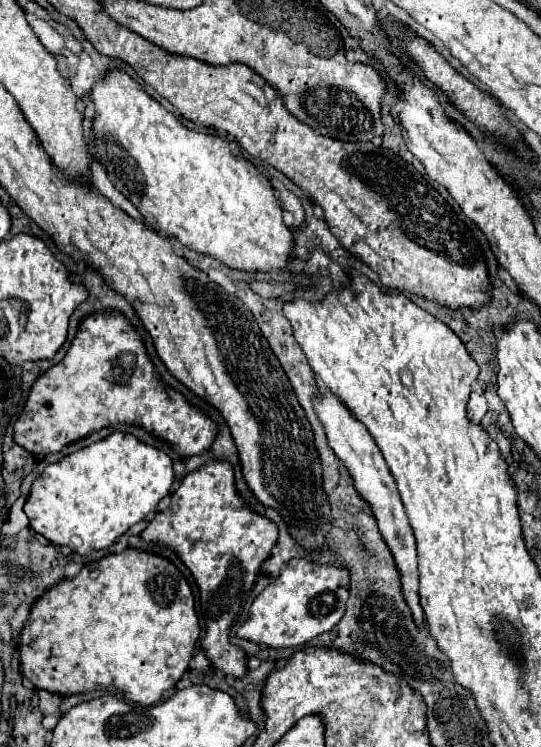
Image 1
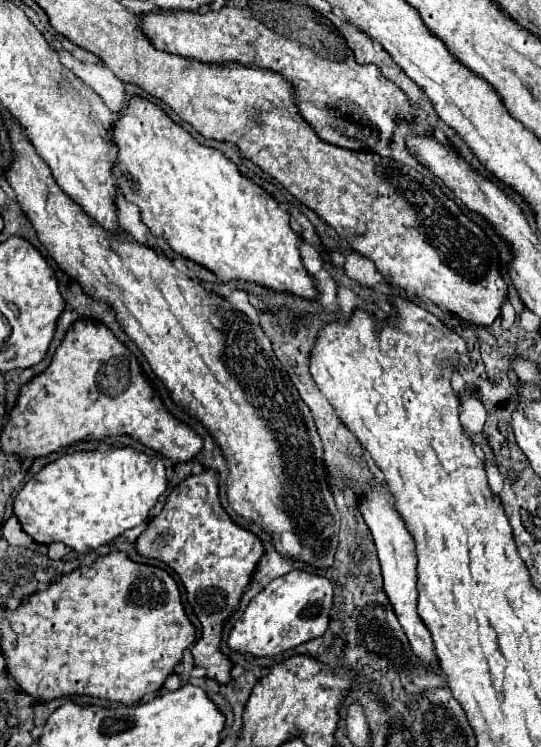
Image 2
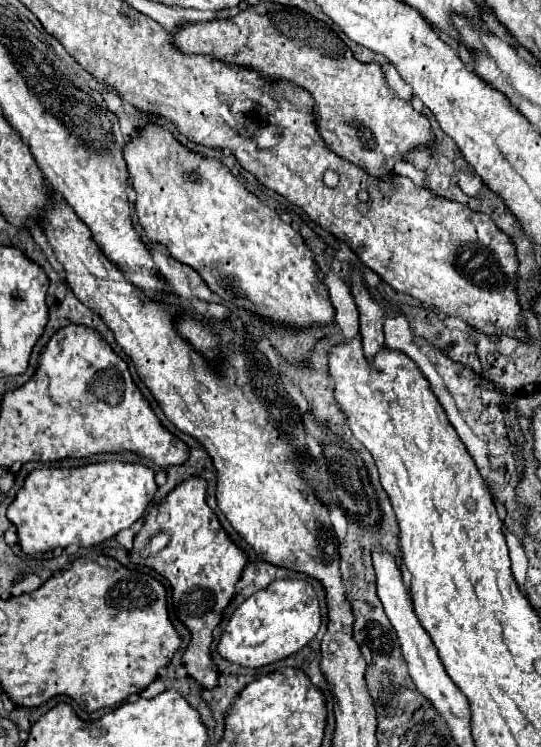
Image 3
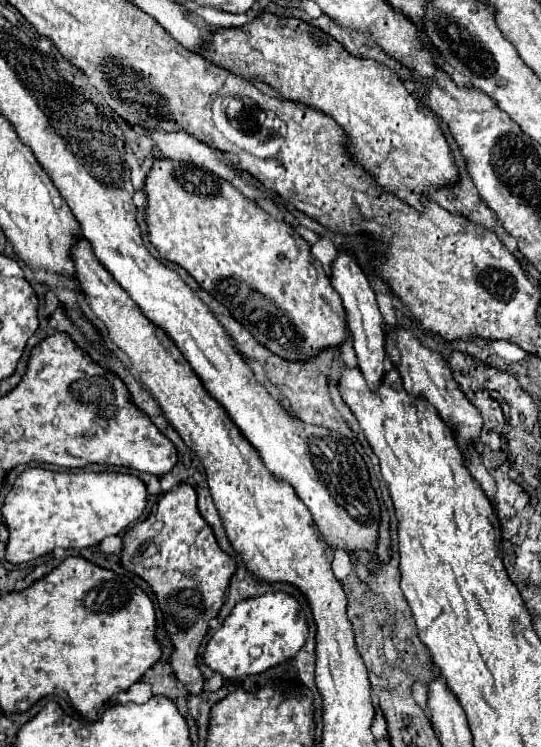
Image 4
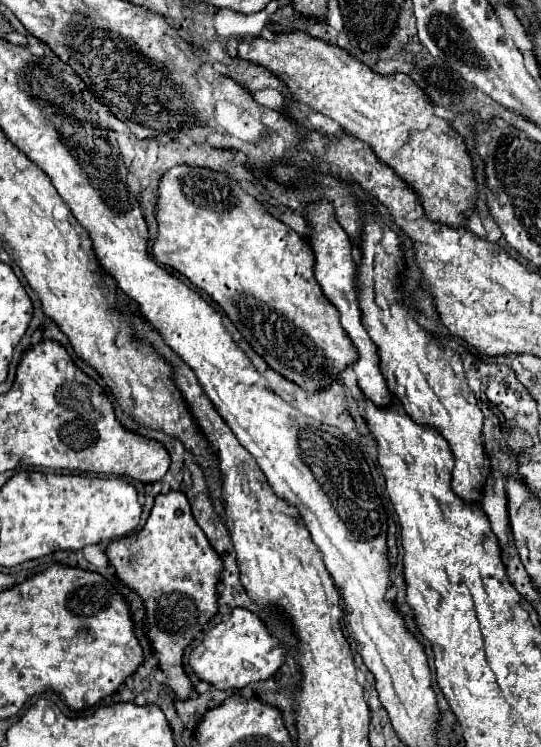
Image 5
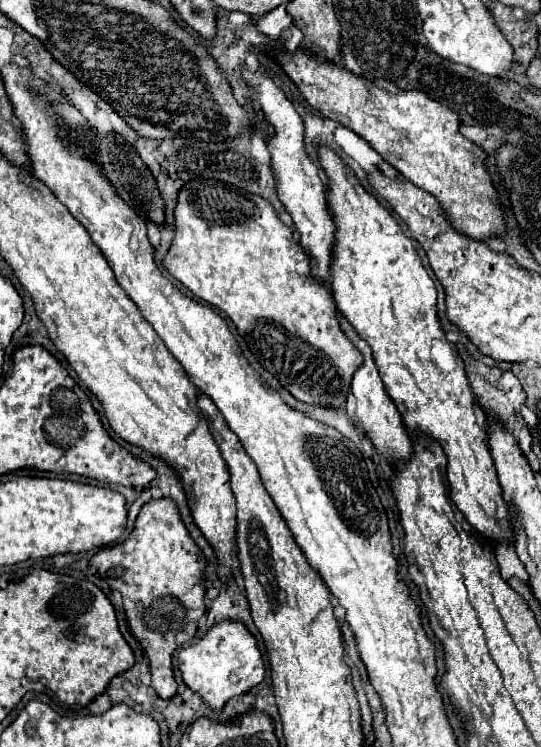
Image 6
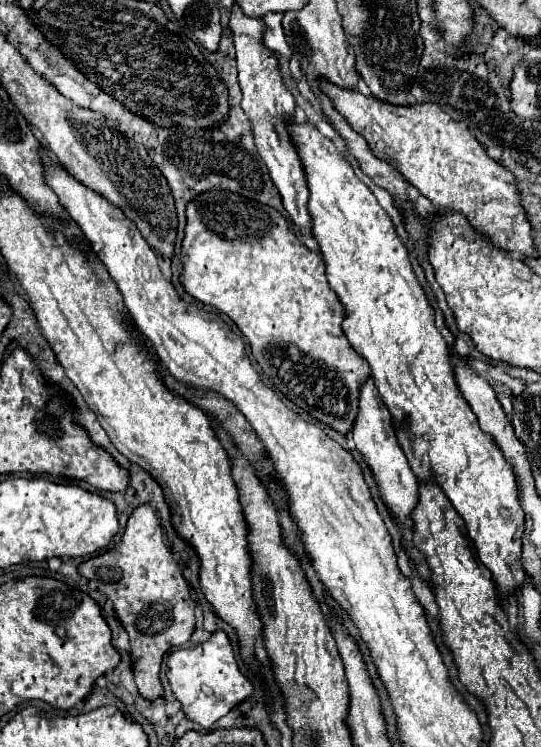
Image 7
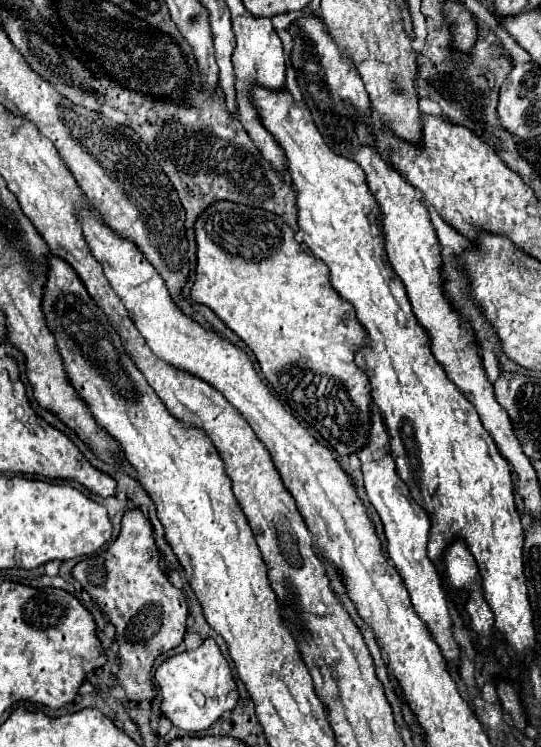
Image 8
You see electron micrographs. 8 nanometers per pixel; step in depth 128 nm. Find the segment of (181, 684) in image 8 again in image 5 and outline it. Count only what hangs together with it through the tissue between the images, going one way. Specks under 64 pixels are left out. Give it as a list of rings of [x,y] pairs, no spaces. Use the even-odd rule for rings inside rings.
[[[234,608],[230,618],[214,626],[204,636],[204,640],[192,650],[188,662],[194,668],[196,676],[208,680],[214,688],[226,690],[244,688],[250,682],[258,680],[268,680],[280,668],[284,658],[286,658],[284,642],[270,634],[264,620],[246,608]]]

